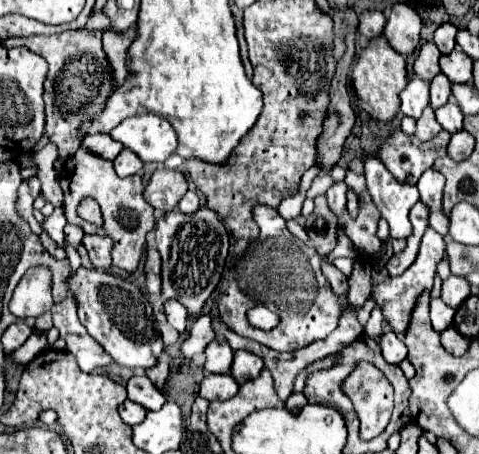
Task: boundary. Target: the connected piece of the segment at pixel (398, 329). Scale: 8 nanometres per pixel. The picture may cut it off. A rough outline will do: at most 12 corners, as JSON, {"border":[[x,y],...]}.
{"border":[[429,227],[415,263],[373,287],[395,333],[407,333],[433,287],[445,239]]}

